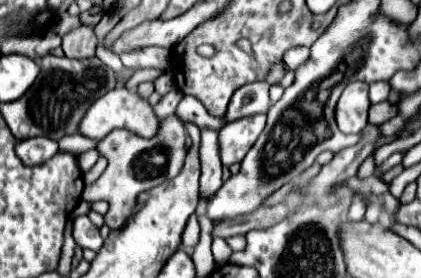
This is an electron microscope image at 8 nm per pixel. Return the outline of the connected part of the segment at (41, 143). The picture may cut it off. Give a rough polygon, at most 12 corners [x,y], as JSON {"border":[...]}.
{"border":[[32,137],[16,145],[28,165],[40,165],[58,151],[50,137]]}

